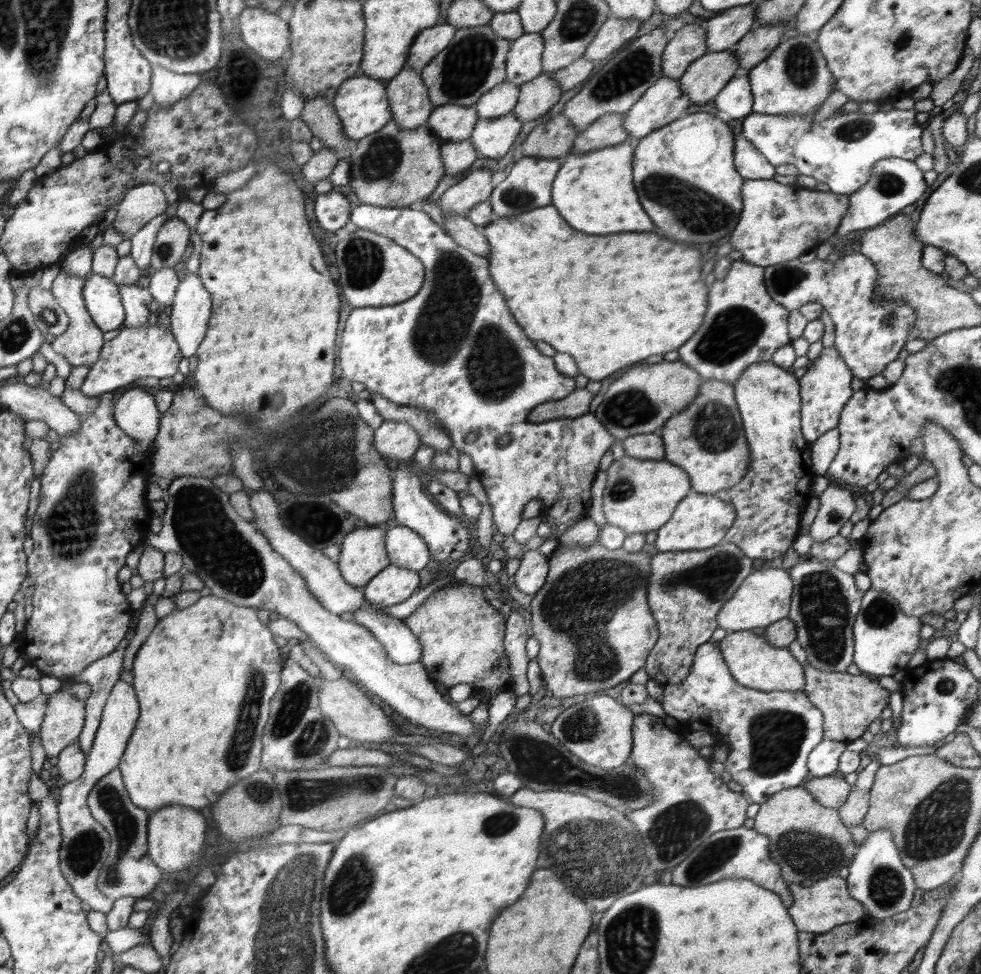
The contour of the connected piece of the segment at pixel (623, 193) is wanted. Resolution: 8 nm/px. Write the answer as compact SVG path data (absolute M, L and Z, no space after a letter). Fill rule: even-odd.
M628 137L620 144L580 154L570 152L561 159L561 168L553 180L551 204L570 226L586 234L648 232L654 228L632 184L632 162L638 141Z

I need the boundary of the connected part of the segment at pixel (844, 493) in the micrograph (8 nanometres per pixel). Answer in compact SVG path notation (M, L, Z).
M829 484L821 495L818 495L818 514L810 534L816 542L826 542L840 533L840 529L856 510L854 494L834 484Z

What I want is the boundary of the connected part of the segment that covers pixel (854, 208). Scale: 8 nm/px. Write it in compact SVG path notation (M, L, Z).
M890 157L878 160L872 168L868 183L862 185L854 194L848 196L849 207L846 216L842 219L838 230L835 232L838 238L846 237L854 230L862 228L873 228L887 218L895 216L906 206L914 204L928 187L923 178L924 172L918 168L916 163L903 158Z

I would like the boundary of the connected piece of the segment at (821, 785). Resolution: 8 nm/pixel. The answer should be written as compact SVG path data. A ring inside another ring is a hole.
M828 776L809 777L802 786L810 792L822 806L838 810L850 795L850 784L843 777Z

